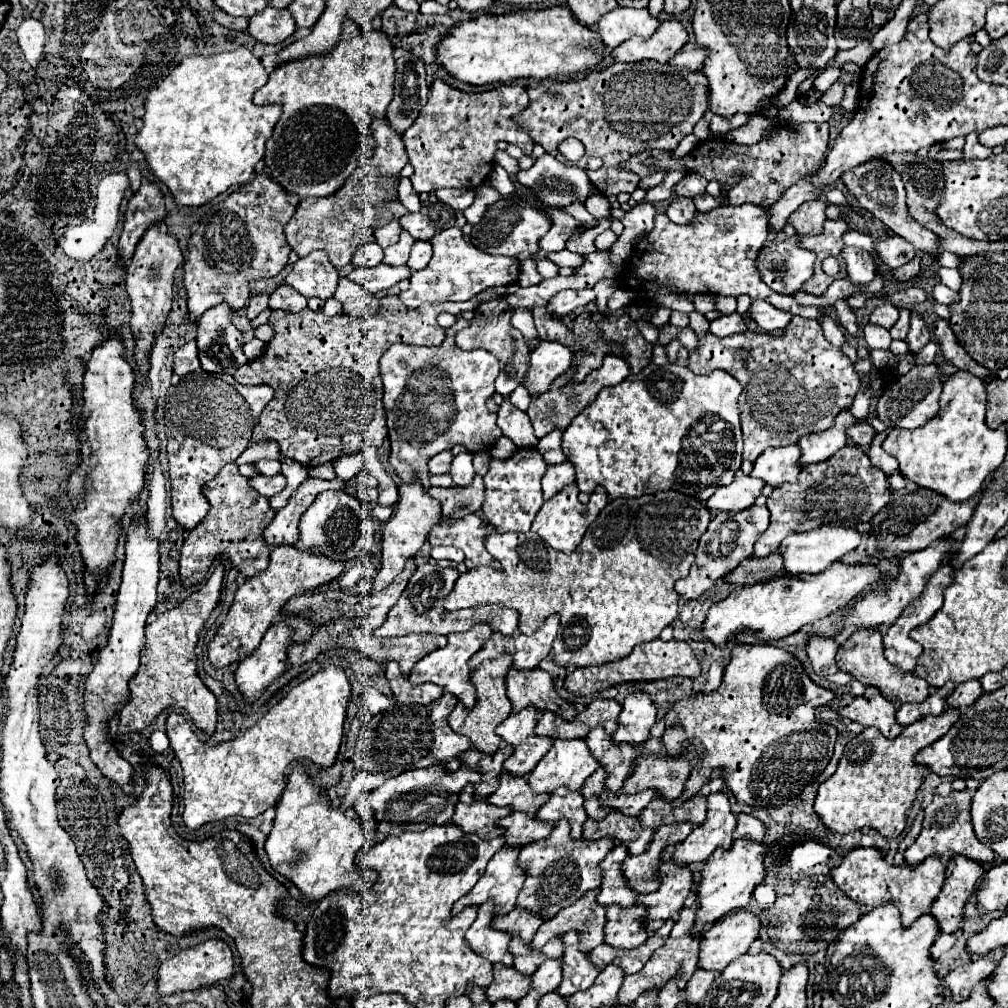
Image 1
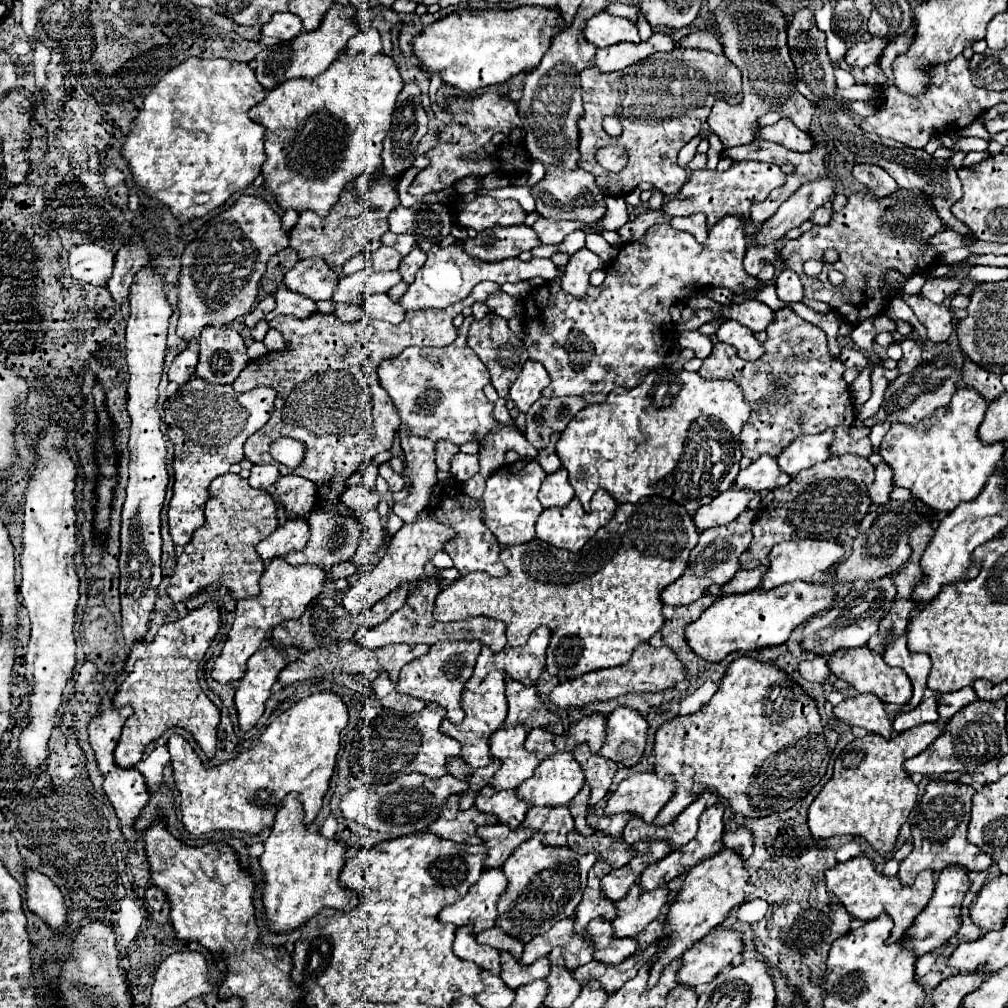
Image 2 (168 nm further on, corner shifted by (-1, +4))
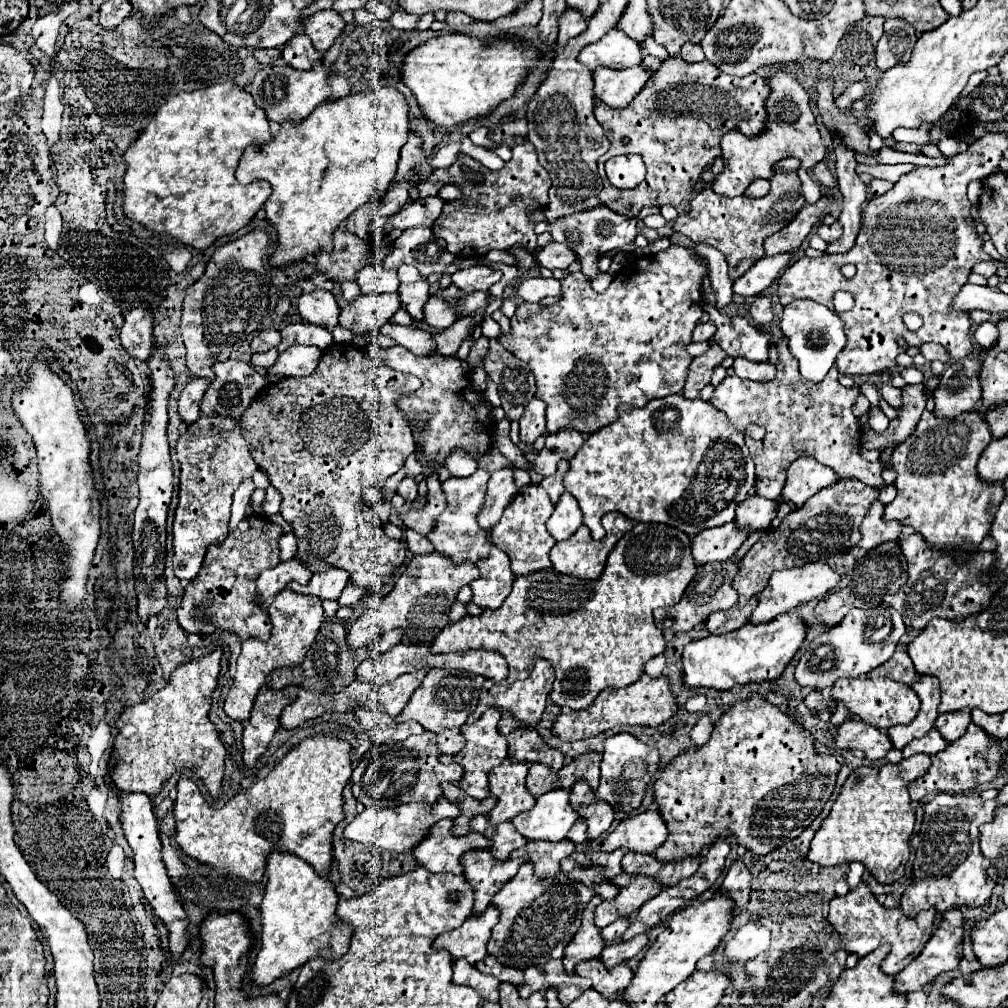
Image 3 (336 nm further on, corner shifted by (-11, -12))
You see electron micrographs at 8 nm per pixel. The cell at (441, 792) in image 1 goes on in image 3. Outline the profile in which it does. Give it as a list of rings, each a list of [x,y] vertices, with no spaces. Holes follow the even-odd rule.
[[[439,798],[435,804],[401,804],[397,808],[375,808],[369,806],[365,808],[361,814],[357,814],[353,818],[351,824],[347,824],[345,828],[345,838],[361,842],[361,844],[371,844],[377,846],[379,850],[389,850],[389,852],[411,852],[429,832],[429,828],[443,820],[443,818],[451,818],[455,820],[461,814],[459,806]]]

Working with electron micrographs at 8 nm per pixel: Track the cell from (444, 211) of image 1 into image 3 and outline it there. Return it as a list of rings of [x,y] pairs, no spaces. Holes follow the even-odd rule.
[[[411,228],[391,242],[391,252],[381,262],[381,268],[397,270],[401,264],[411,264],[427,276],[443,272],[453,260],[455,256],[445,250],[441,238],[433,236],[431,228]]]

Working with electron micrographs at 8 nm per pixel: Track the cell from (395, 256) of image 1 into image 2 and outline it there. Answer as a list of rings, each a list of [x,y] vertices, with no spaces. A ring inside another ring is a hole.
[[[381,246],[379,250],[371,252],[369,258],[371,258],[371,268],[377,270],[377,272],[397,270],[401,260],[403,260],[403,256],[395,248],[389,248],[389,246]]]

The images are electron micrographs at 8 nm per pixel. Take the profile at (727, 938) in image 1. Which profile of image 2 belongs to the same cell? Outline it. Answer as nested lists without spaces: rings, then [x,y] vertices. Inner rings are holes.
[[[721,926],[713,928],[683,954],[683,968],[677,974],[679,982],[687,986],[711,982],[743,952],[743,938],[745,934],[741,930]]]

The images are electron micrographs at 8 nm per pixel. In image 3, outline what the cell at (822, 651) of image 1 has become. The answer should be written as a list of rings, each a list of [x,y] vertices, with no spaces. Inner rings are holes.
[[[809,692],[807,694],[807,698],[805,698],[805,706],[809,708],[809,710],[829,710],[831,708],[831,712],[834,712],[833,702],[827,698],[827,696],[823,696],[821,692]]]

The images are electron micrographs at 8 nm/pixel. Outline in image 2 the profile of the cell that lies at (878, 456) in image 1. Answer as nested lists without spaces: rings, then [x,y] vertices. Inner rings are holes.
[[[887,462],[877,464],[875,468],[875,480],[869,484],[869,494],[875,504],[883,504],[889,500],[889,492],[893,490],[893,472]]]

